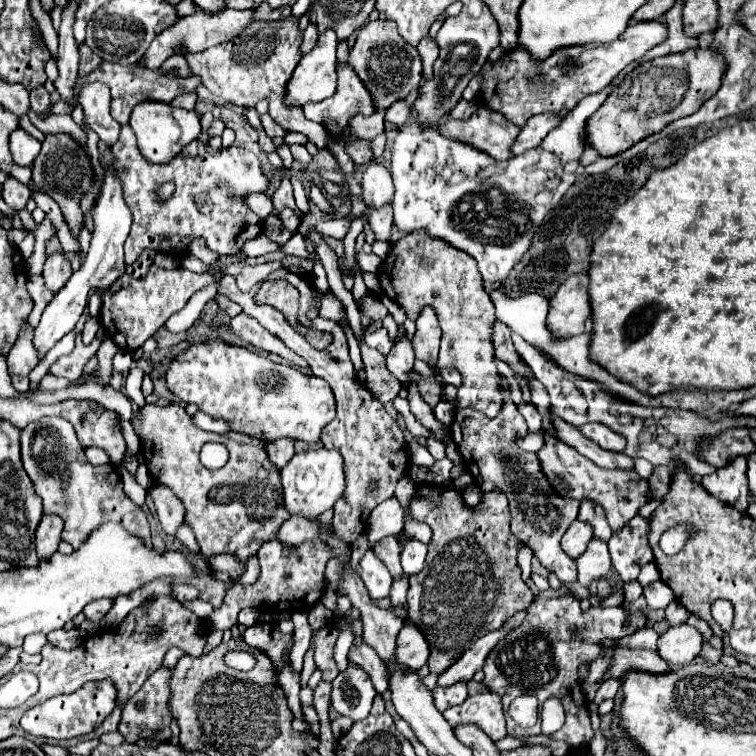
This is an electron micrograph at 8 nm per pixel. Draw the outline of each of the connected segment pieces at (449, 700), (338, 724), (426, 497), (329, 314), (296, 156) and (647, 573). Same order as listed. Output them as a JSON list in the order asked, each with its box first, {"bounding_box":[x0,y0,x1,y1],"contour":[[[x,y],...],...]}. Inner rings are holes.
[{"bounding_box":[433,683,467,711],"contour":[[[455,683],[455,687],[439,687],[437,685],[433,689],[433,699],[435,699],[435,707],[439,711],[459,705],[467,699],[467,683]]]},{"bounding_box":[331,716,353,738],"contour":[[[339,716],[331,722],[331,729],[335,738],[340,738],[343,734],[347,733],[352,727],[353,721],[346,716]]]},{"bounding_box":[407,483,535,675],"contour":[[[423,483],[409,501],[409,515],[427,523],[433,537],[425,567],[409,577],[407,611],[431,645],[429,671],[441,675],[475,639],[499,629],[507,617],[525,609],[535,595],[521,581],[517,563],[521,543],[511,535],[509,503],[501,491],[485,493],[477,507],[469,507],[459,489],[445,485],[435,489],[431,483]]]},{"bounding_box":[321,297,341,321],"contour":[[[323,297],[321,315],[333,321],[339,321],[341,319],[341,301],[337,301],[335,297]]]},{"bounding_box":[290,144,312,165],"contour":[[[299,144],[290,145],[290,150],[293,159],[299,163],[306,165],[312,160],[312,156],[307,151],[304,145],[299,145]]]},{"bounding_box":[639,561,659,587],"contour":[[[651,561],[651,563],[647,563],[647,565],[643,565],[643,569],[641,569],[641,573],[639,573],[639,583],[641,583],[641,587],[647,587],[649,583],[653,583],[655,579],[659,579],[659,571],[657,571],[657,567],[655,567],[655,563]]]}]

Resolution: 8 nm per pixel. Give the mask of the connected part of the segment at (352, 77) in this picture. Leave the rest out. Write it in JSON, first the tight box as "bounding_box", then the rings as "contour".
{"bounding_box":[303,63,375,139],"contour":[[[337,63],[337,75],[339,81],[335,95],[319,103],[307,103],[307,107],[303,109],[305,117],[319,121],[331,139],[343,137],[355,113],[375,113],[375,101],[363,87],[363,81],[355,75],[355,69],[349,63]]]}

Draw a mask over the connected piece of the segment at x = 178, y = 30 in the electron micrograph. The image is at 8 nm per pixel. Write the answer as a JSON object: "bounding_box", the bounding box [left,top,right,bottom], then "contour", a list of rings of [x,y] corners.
{"bounding_box":[143,9,255,69],"contour":[[[223,9],[217,11],[215,15],[205,13],[205,11],[195,11],[189,17],[179,19],[175,25],[167,27],[167,31],[159,33],[159,37],[149,45],[145,57],[143,57],[143,65],[149,69],[159,69],[163,65],[163,61],[173,55],[175,47],[183,47],[187,53],[199,53],[203,49],[209,49],[213,45],[225,43],[229,39],[235,39],[245,27],[249,27],[253,23],[253,15],[255,9],[247,9],[247,11],[235,11],[235,9]]]}

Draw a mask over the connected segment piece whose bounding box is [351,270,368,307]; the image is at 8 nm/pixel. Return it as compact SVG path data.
M354 270L355 274L354 274L354 286L352 289L352 293L353 293L353 297L355 299L355 302L357 303L358 307L359 307L359 299L361 299L361 297L363 297L363 295L365 295L365 293L367 293L368 289L364 283L363 277L361 275L361 273L357 270Z

